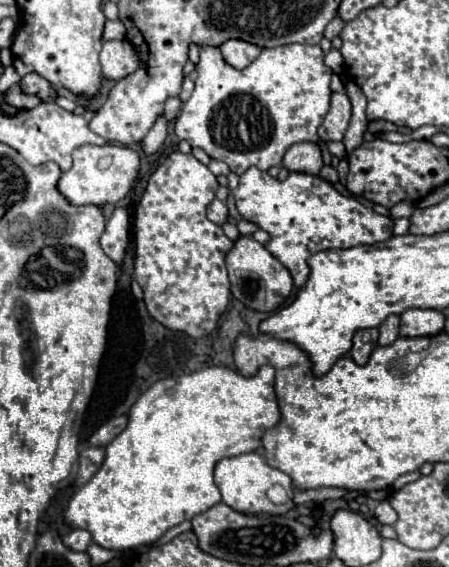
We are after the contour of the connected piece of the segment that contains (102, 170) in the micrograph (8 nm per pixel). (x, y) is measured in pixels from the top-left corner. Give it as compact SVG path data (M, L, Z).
M122 144L80 146L78 150L74 150L72 168L62 174L62 178L58 182L58 190L68 202L72 202L76 206L116 204L132 188L132 182L136 180L138 170L140 170L140 156L138 156L138 152L134 152L128 146L122 146Z

